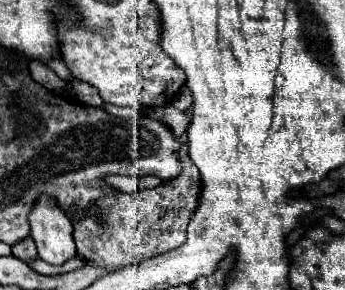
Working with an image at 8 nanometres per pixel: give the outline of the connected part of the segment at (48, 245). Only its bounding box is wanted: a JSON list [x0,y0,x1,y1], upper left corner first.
[29,195,75,265]

